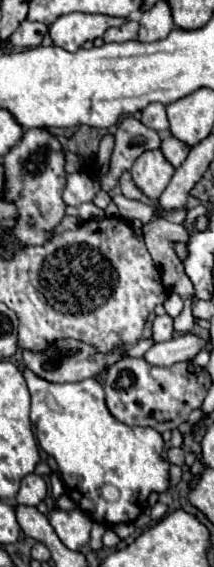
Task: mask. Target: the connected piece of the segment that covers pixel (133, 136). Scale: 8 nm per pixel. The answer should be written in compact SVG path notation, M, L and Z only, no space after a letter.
M129 116L125 118L117 132L115 132L115 150L111 156L111 170L101 178L101 188L109 192L113 186L117 186L117 180L121 172L129 170L133 166L133 160L145 150L153 150L161 146L161 138L155 130L147 128L141 120Z

